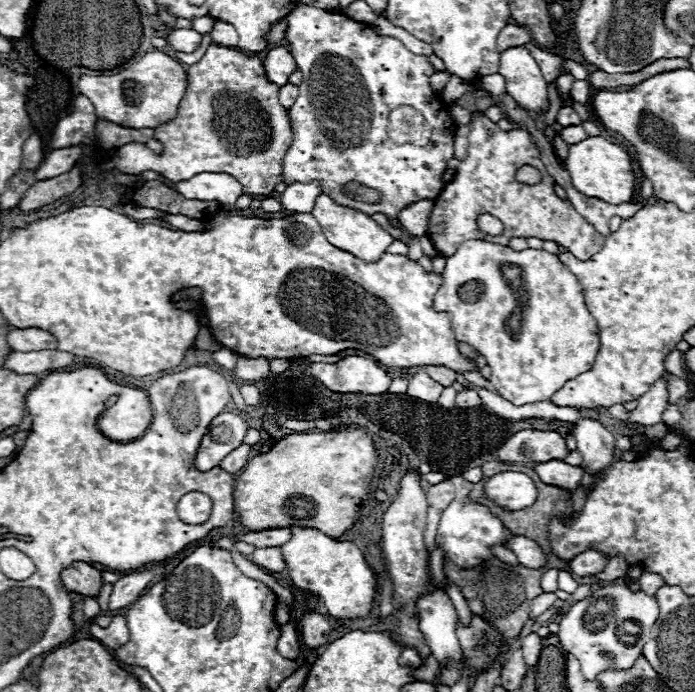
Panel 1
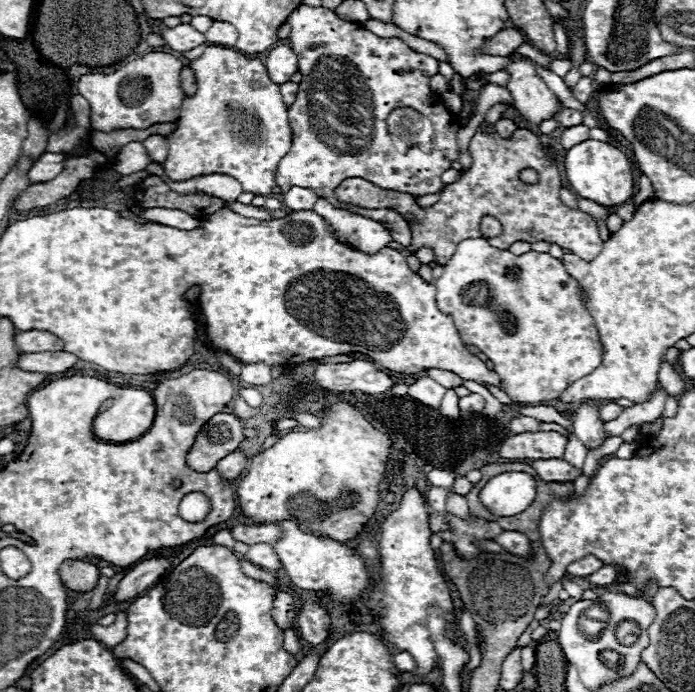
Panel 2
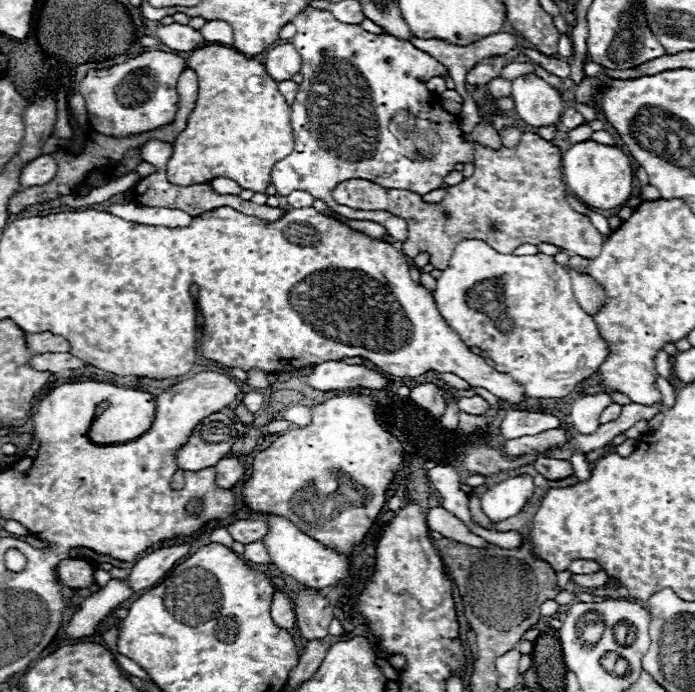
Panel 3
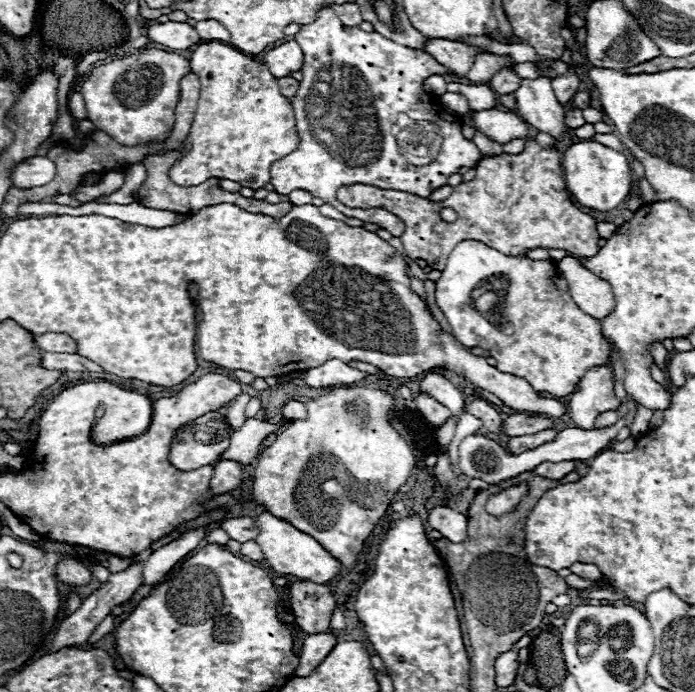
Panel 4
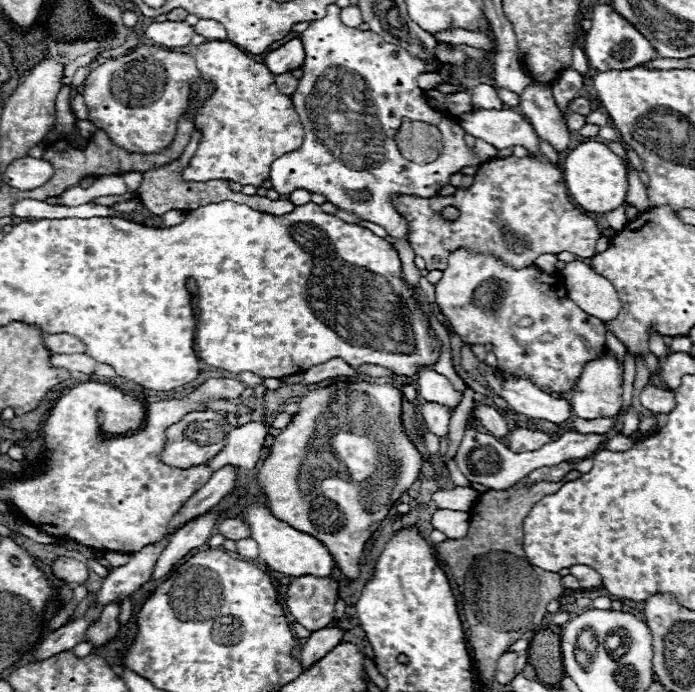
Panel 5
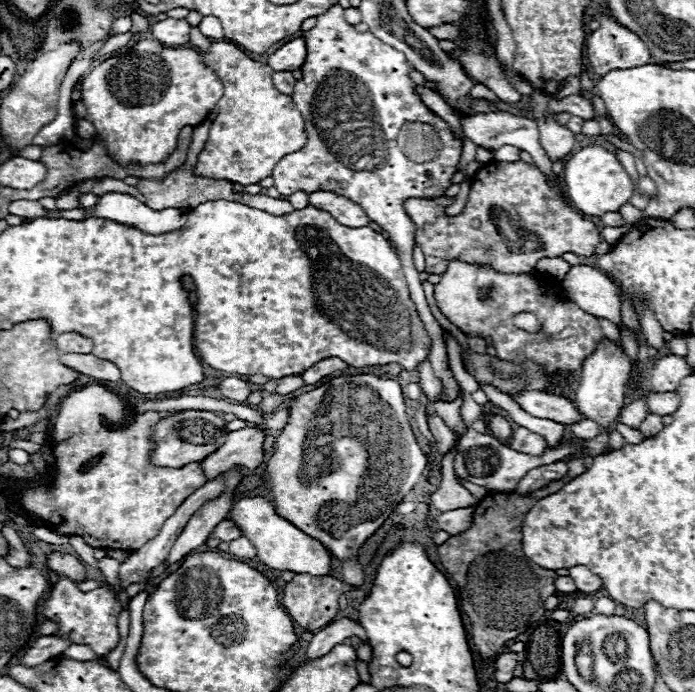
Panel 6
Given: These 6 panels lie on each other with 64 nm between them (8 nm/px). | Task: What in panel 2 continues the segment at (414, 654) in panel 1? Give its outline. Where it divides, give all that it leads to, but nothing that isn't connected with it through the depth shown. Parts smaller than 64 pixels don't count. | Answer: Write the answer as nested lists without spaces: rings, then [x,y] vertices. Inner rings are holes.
[[[398,652],[398,654],[394,656],[394,664],[396,664],[396,668],[402,670],[402,672],[412,672],[412,670],[416,668],[416,662],[414,662],[412,654],[408,654],[408,652]]]

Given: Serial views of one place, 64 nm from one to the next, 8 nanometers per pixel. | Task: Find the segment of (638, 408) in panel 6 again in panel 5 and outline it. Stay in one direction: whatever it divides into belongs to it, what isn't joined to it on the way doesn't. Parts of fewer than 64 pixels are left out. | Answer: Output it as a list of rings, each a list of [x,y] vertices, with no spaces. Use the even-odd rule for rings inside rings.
[[[630,408],[628,412],[626,412],[626,416],[624,416],[624,424],[622,424],[622,436],[630,436],[632,432],[636,432],[638,430],[638,424],[640,424],[640,420],[638,420],[638,412],[634,410],[634,408]]]

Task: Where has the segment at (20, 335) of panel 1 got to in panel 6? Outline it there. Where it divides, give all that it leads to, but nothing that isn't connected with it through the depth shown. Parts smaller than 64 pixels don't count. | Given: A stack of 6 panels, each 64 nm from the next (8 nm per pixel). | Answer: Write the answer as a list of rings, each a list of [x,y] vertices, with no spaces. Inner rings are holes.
[[[64,332],[54,336],[56,340],[56,348],[58,352],[90,352],[92,350],[92,342],[76,332]]]

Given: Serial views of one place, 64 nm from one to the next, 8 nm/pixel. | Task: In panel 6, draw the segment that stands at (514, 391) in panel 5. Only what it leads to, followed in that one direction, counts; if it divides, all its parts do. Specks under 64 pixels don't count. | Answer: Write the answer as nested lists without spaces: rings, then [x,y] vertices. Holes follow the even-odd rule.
[[[514,392],[510,398],[530,416],[534,418],[546,418],[554,420],[558,424],[574,424],[582,420],[584,416],[574,408],[574,404],[568,398],[554,396],[548,392]]]

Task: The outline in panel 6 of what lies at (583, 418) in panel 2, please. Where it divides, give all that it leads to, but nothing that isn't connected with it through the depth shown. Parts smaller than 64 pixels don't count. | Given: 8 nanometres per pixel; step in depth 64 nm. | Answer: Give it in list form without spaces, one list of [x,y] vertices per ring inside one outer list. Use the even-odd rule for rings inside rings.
[[[602,338],[596,352],[588,356],[580,370],[580,384],[574,392],[574,404],[578,412],[582,412],[586,418],[596,420],[598,424],[610,426],[616,422],[622,406],[624,406],[624,388],[630,376],[630,360],[622,352],[620,346],[612,344],[608,338]]]

